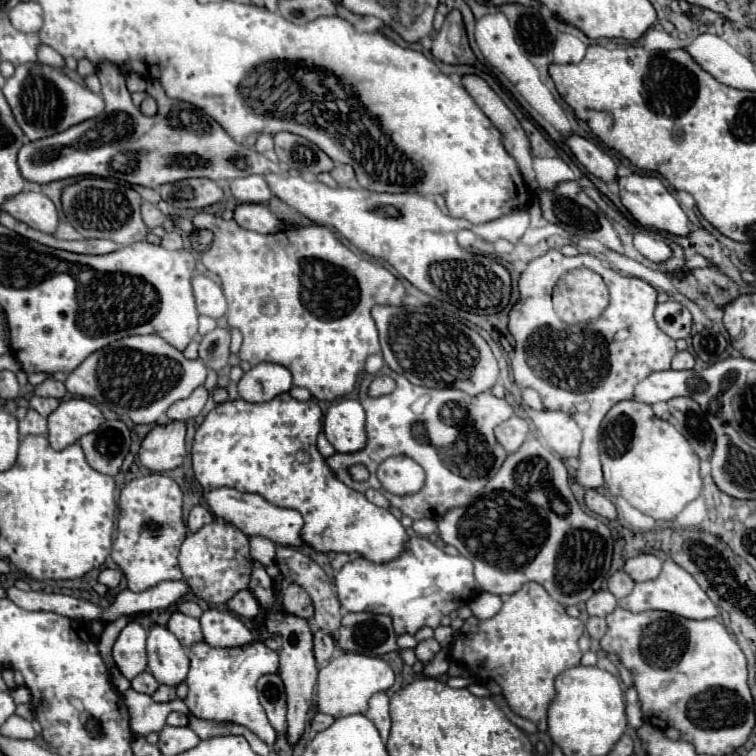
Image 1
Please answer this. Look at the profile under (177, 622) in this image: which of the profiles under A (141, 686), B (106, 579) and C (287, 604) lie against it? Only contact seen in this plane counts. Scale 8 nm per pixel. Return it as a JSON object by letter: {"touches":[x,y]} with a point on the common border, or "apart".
{"A":"apart","B":"apart","C":"apart"}

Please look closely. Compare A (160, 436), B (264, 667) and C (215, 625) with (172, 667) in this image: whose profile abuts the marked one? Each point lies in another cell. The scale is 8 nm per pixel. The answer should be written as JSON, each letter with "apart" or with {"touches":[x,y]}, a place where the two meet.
{"A":"apart","B":{"touches":[189,663]},"C":"apart"}

